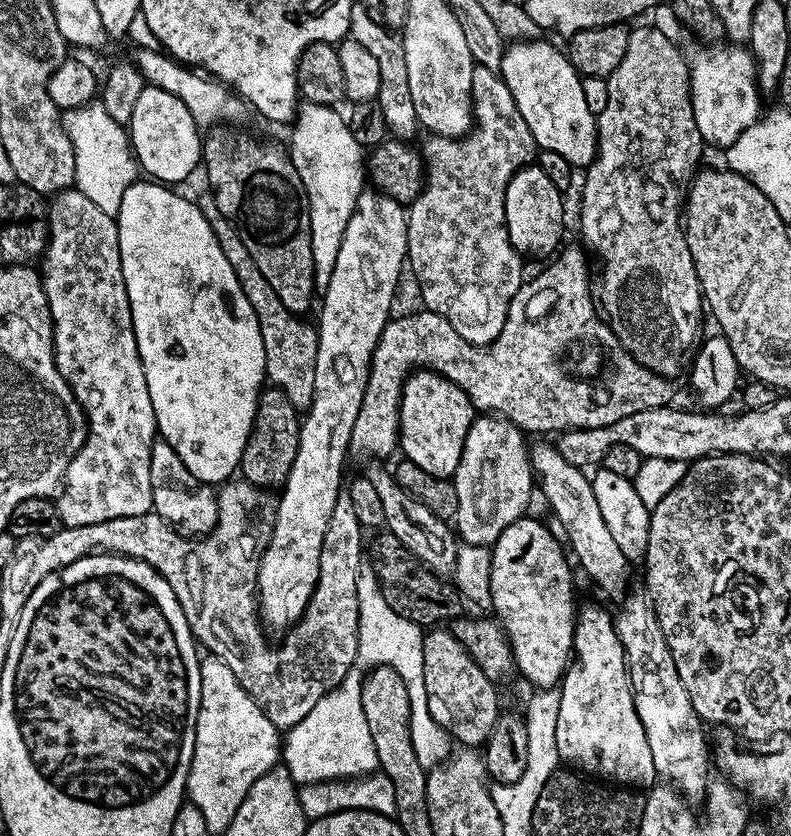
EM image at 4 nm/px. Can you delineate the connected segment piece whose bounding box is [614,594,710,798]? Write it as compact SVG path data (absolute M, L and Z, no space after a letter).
M644 594L631 596L623 601L625 604L621 606L620 613L615 613L614 619L628 663L634 706L642 722L642 730L646 730L646 742L650 742L650 758L654 758L657 773L663 779L665 776L668 779L665 781L671 782L677 792L688 798L703 797L710 784L710 744L704 741L705 725L690 702L686 686L682 686L682 678L678 678L678 666L674 666L670 646L666 646L652 601Z

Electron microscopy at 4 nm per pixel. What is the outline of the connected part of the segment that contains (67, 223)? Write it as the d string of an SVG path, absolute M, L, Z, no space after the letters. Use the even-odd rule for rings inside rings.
M74 186L55 193L47 210L49 238L42 257L42 283L52 315L52 349L58 370L62 378L66 378L76 401L84 407L88 421L88 438L68 466L70 486L62 486L55 501L60 511L60 522L63 527L73 528L101 524L110 518L126 518L130 514L146 514L153 511L150 462L152 446L158 439L158 433L142 358L138 354L130 298L122 278L116 222L113 216L106 214L106 210L98 210L98 206L94 206L94 202L90 202L90 198L86 198L86 194ZM108 480L110 484L118 480L118 488L110 486Z

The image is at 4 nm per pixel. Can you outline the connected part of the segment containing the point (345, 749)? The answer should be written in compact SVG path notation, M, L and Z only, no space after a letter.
M368 566L361 567L358 574L358 614L360 625L355 666L334 691L318 698L314 710L310 710L310 714L306 714L298 726L287 729L284 764L288 768L300 768L301 785L317 784L323 780L343 782L371 774L380 767L378 754L374 750L374 738L370 738L370 726L366 726L366 714L362 710L362 672L359 672L359 668L393 668L406 684L406 694L410 698L410 738L414 742L418 762L422 762L426 770L447 760L454 751L447 730L438 726L430 714L422 662L424 632L415 624L415 619L403 616L388 605L378 578Z

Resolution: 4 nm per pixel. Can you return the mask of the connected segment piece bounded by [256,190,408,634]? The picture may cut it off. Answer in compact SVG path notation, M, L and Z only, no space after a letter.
M375 190L361 192L354 214L350 214L350 222L346 222L342 246L338 246L338 258L334 258L334 270L330 270L330 282L322 289L324 301L320 304L320 324L316 328L318 358L314 362L314 398L300 421L298 454L294 454L294 466L290 466L290 474L276 501L272 536L260 556L256 595L261 625L269 633L283 634L293 628L302 618L316 589L320 577L322 542L326 538L334 506L342 494L340 479L344 476L344 459L350 453L354 422L358 418L358 410L362 410L362 398L366 394L378 338L393 315L392 303L396 300L400 271L405 271L407 258L408 213L405 205Z

